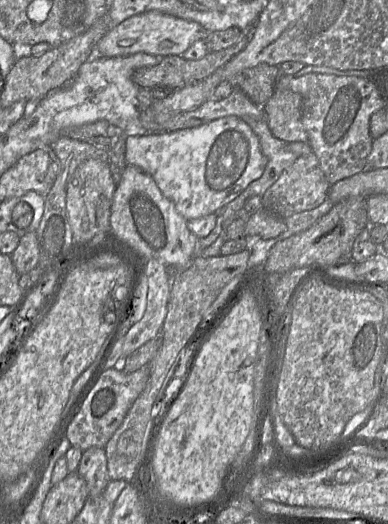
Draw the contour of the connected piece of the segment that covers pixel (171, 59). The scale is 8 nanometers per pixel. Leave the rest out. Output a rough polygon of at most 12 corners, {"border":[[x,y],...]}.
{"border":[[253,26],[235,45],[199,60],[177,55],[136,69],[138,87],[173,90],[197,83],[244,50]]}

